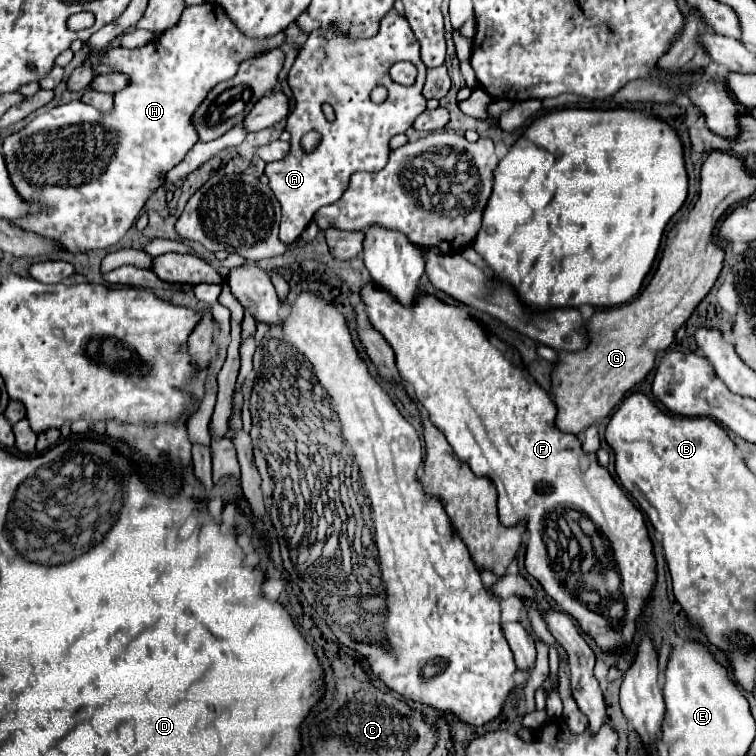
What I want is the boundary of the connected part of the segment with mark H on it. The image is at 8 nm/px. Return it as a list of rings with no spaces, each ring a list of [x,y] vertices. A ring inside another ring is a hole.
[[[201,3],[185,7],[177,25],[167,29],[159,39],[153,39],[139,49],[113,47],[103,55],[105,65],[117,67],[131,77],[131,83],[115,93],[115,109],[111,113],[99,113],[87,103],[71,101],[33,119],[25,129],[9,135],[3,143],[3,157],[11,173],[11,181],[19,187],[19,195],[27,201],[39,201],[49,207],[49,213],[39,217],[25,217],[25,221],[13,221],[21,229],[35,231],[61,241],[71,253],[105,249],[117,243],[125,231],[133,225],[145,201],[161,187],[161,175],[173,169],[185,153],[197,143],[197,133],[191,125],[191,115],[201,105],[205,95],[221,81],[231,79],[237,73],[239,61],[257,57],[283,43],[283,31],[267,41],[255,41],[245,37],[227,17],[227,13],[215,3]]]

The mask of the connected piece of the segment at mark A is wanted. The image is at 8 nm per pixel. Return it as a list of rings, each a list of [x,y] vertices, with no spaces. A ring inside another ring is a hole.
[[[397,11],[383,17],[379,33],[371,39],[351,41],[347,37],[327,37],[323,31],[309,35],[289,71],[295,107],[287,117],[285,129],[291,133],[291,153],[283,161],[273,161],[265,167],[269,187],[283,209],[279,231],[283,243],[295,241],[311,223],[319,207],[331,205],[343,195],[351,173],[383,169],[389,157],[389,139],[413,127],[415,119],[425,111],[425,97],[421,95],[425,69],[427,67],[419,57],[419,43]],[[403,59],[409,59],[419,71],[415,83],[409,87],[399,85],[389,77],[389,67]],[[377,85],[383,85],[389,91],[387,99],[379,105],[369,99],[369,93]],[[323,103],[333,107],[333,121],[325,117]],[[309,131],[321,135],[321,143],[311,153],[301,149],[301,137]]]

